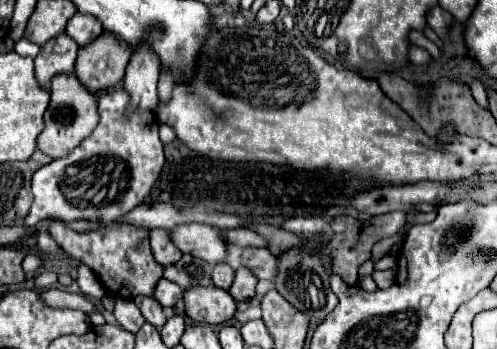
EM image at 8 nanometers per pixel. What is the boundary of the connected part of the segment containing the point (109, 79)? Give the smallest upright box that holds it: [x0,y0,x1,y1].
[75,32,133,92]

